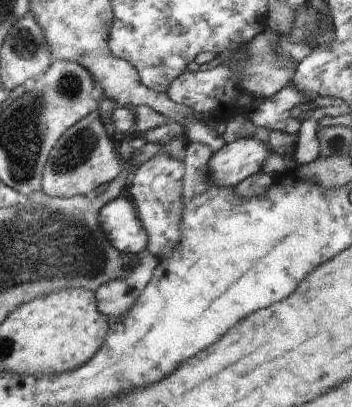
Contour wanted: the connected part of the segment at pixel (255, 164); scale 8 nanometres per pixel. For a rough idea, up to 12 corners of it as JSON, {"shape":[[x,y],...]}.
{"shape":[[254,138],[224,143],[209,179],[234,188],[260,172],[269,146]]}

